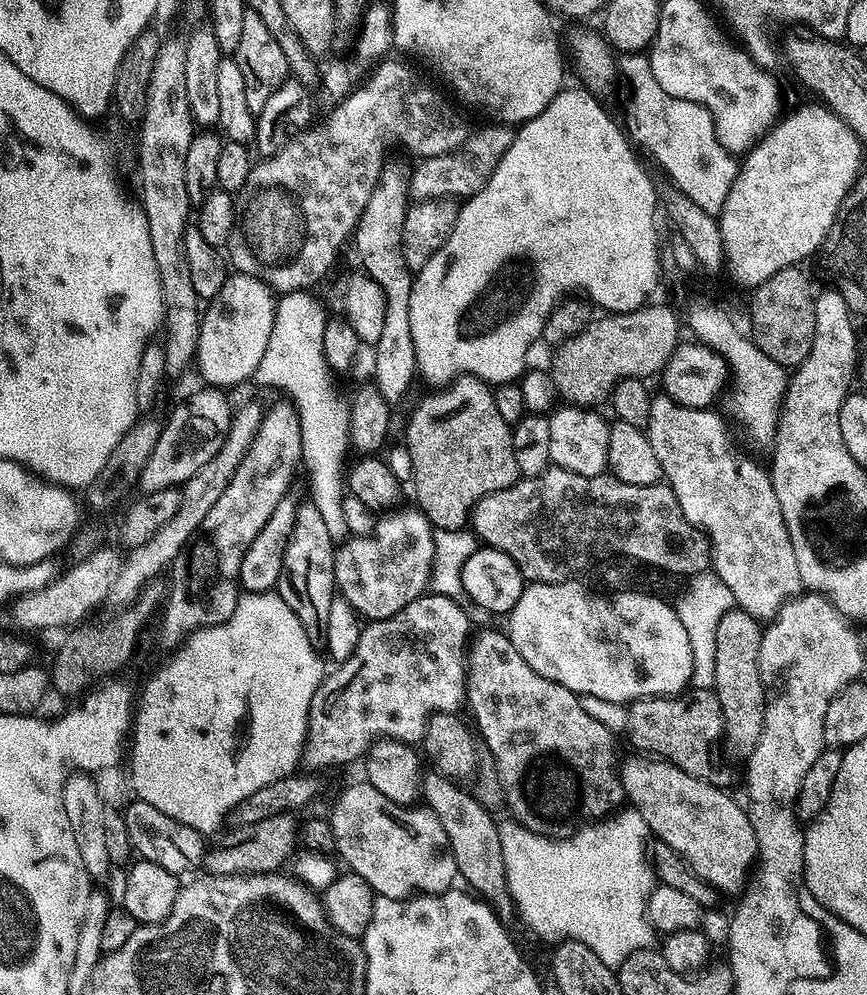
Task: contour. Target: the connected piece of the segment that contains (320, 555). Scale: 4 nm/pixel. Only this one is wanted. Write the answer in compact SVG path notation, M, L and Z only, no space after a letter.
M311 502L299 505L290 542L286 546L284 572L280 575L278 595L298 614L298 622L310 638L310 646L326 649L326 622L330 618L330 602L337 595L336 554L338 548L326 530L325 521Z

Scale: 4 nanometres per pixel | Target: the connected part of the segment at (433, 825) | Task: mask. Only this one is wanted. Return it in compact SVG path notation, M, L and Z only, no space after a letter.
M367 782L352 784L340 796L330 815L338 856L372 887L377 897L403 900L417 894L447 892L458 880L456 859L442 822L427 806L409 806L391 800Z

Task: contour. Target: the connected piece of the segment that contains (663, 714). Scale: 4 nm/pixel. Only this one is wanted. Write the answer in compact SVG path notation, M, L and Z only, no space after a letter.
M692 688L692 700L679 696L644 696L627 705L628 736L632 739L633 749L669 760L686 770L699 780L717 786L727 785L728 772L724 769L725 757L722 755L724 739L724 719L722 706L713 689Z

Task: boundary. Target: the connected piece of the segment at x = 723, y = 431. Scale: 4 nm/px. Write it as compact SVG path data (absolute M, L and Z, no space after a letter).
M663 394L653 395L652 406L650 412L650 422L647 429L650 438L650 446L654 446L654 454L658 454L658 462L662 462L662 470L664 471L663 479L674 490L678 498L682 510L686 514L686 518L697 527L707 532L712 542L712 568L716 575L720 576L726 586L730 588L735 600L735 607L740 608L746 614L750 614L754 619L761 622L771 621L780 613L780 608L787 604L789 600L801 595L802 585L800 583L800 575L798 574L798 558L794 558L794 546L790 542L790 534L786 530L786 522L782 514L782 506L778 506L778 494L774 494L774 486L772 485L772 477L767 471L764 472L752 460L747 460L744 456L736 456L736 452L732 449L732 440L728 437L728 428L724 425L722 417L716 413L716 410L707 408L687 408L678 402L674 402L670 397Z

